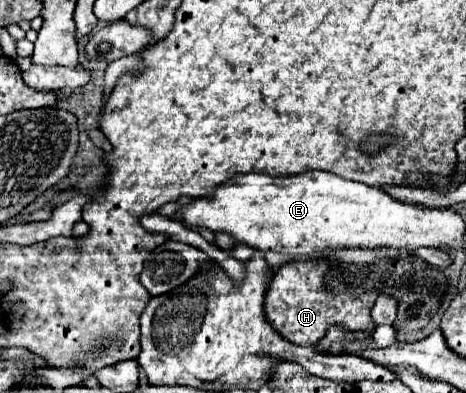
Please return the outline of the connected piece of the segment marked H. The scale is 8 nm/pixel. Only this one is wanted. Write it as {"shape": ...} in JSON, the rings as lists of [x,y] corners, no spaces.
{"shape":[[[312,260],[312,262],[290,262],[284,264],[278,274],[268,284],[264,314],[270,326],[282,334],[292,344],[314,346],[330,326],[348,326],[350,330],[370,330],[370,310],[378,298],[376,292],[366,292],[362,296],[354,294],[334,294],[324,288],[324,274],[332,262]]]}

